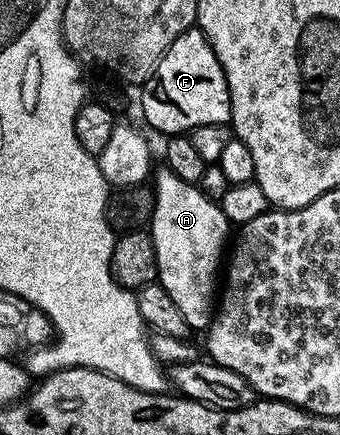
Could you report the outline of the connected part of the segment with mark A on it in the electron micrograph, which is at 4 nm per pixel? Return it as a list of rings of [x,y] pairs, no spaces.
[[[166,166],[154,173],[153,191],[155,213],[149,233],[155,243],[159,263],[158,283],[169,290],[173,302],[177,302],[181,314],[185,314],[185,322],[189,322],[191,329],[210,329],[217,308],[215,279],[218,276],[220,279],[221,265],[228,247],[227,235],[233,232],[233,225],[225,218],[222,207],[216,201],[210,200],[192,185],[181,182],[181,178],[177,178],[177,174],[170,172]]]

